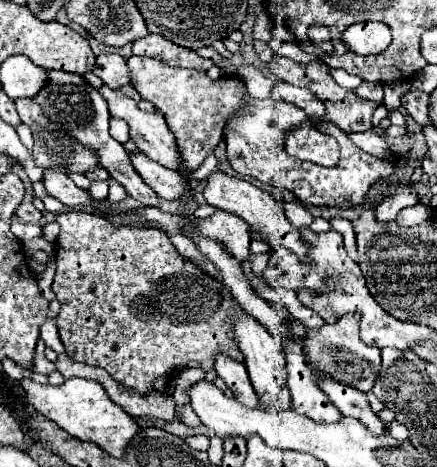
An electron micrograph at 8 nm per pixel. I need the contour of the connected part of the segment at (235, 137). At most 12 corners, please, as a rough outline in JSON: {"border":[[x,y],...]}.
{"border":[[246,91],[226,121],[240,175],[304,203],[362,203],[392,165],[336,125],[340,157],[320,167],[286,155],[284,131],[304,111]]}

